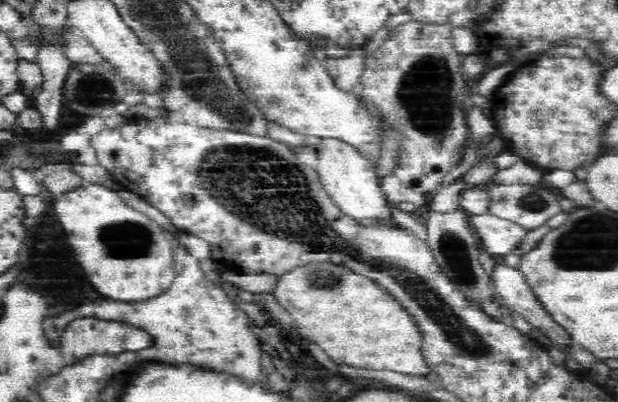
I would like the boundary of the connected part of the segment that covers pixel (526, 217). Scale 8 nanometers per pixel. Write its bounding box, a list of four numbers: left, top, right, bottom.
[489,184,564,228]

